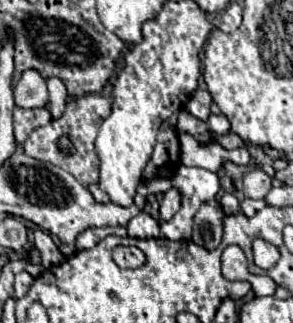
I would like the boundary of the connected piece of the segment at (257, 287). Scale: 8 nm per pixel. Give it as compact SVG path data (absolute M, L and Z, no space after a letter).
M248 276L248 282L252 284L252 290L256 296L270 296L276 290L276 282L270 276Z

